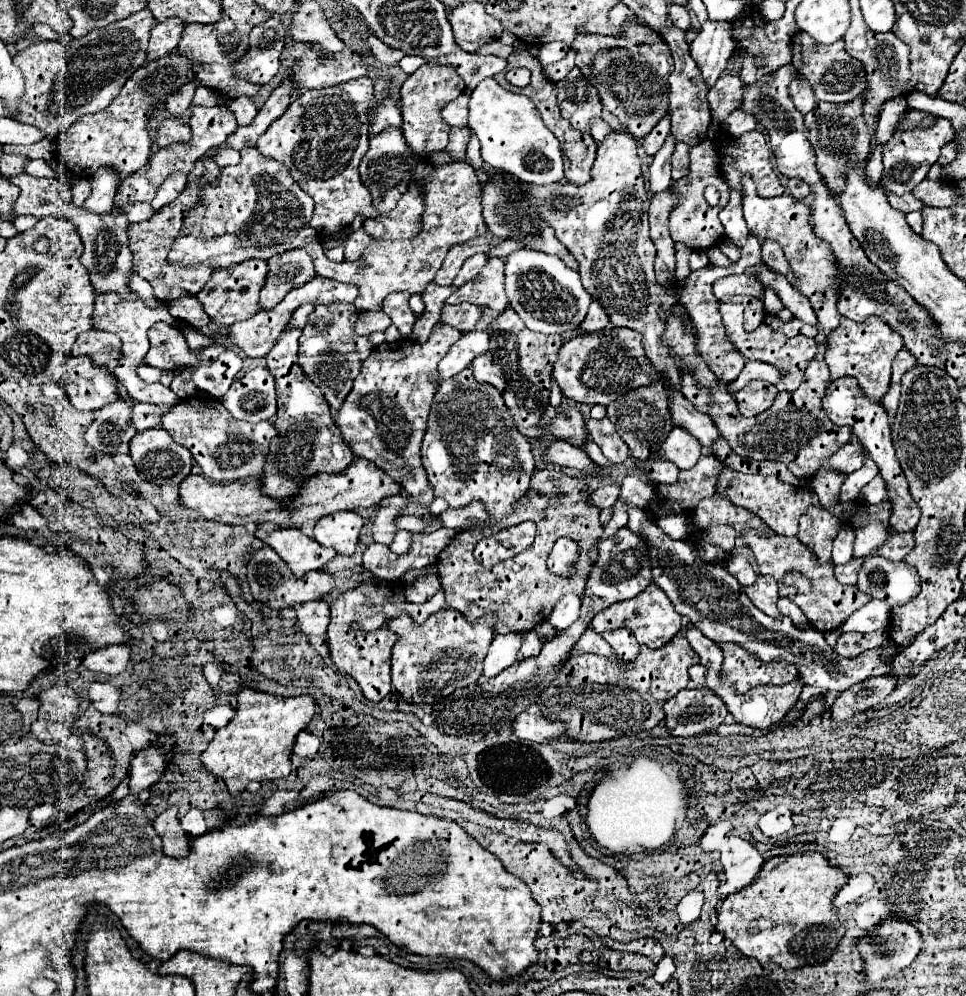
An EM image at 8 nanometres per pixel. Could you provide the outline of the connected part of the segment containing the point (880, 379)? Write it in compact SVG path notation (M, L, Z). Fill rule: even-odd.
M868 317L862 323L842 319L838 329L828 337L828 351L824 355L824 361L830 367L830 381L832 377L852 375L858 379L862 393L880 403L882 395L888 391L890 365L903 347L902 337L898 337L898 333L894 333L880 317Z

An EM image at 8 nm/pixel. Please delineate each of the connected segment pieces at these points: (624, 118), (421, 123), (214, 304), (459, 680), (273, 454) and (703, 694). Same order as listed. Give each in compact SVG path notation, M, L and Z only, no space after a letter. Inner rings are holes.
M624 21L622 35L590 35L580 33L572 49L576 55L576 67L582 75L600 91L602 105L620 119L630 135L642 139L668 111L668 75L672 51L664 43L662 35L638 21Z
M422 65L416 69L400 89L400 111L402 111L402 131L406 137L406 143L416 151L416 153L434 153L442 151L448 145L448 133L450 125L442 119L440 111L444 109L446 103L456 99L460 93L464 93L466 85L458 73L450 65Z
M250 259L244 263L214 271L214 275L206 283L206 287L196 297L204 305L204 309L210 317L218 319L218 323L222 323L222 325L232 325L236 321L248 319L260 311L258 293L260 293L264 281L266 281L266 261Z
M440 609L418 625L410 615L388 621L388 629L398 635L392 647L392 685L408 703L434 703L456 689L474 685L482 675L482 661L494 637L494 617L468 623L454 609Z
M288 325L266 355L268 369L276 381L278 411L274 417L274 427L280 439L270 443L260 487L262 493L276 501L292 501L310 477L318 473L340 473L354 459L350 447L342 441L342 435L334 425L322 389L314 387L298 365L298 337L300 329L292 329Z
M682 689L664 703L666 729L674 737L700 737L724 723L724 701L710 689Z

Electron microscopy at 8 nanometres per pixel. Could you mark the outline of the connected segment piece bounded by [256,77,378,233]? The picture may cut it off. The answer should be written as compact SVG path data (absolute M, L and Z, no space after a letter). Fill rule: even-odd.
M358 77L330 89L302 93L256 143L256 149L264 157L286 165L294 181L314 199L316 207L310 227L316 231L336 233L348 227L358 213L364 213L364 217L378 215L372 207L370 191L362 185L358 173L358 165L368 151L368 113L372 101L374 81L370 77Z

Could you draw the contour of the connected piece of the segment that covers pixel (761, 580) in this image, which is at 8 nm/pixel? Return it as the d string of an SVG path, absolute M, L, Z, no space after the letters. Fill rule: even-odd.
M758 577L758 581L752 587L746 587L744 591L762 613L766 613L770 617L780 617L780 613L776 609L778 585L772 577Z

